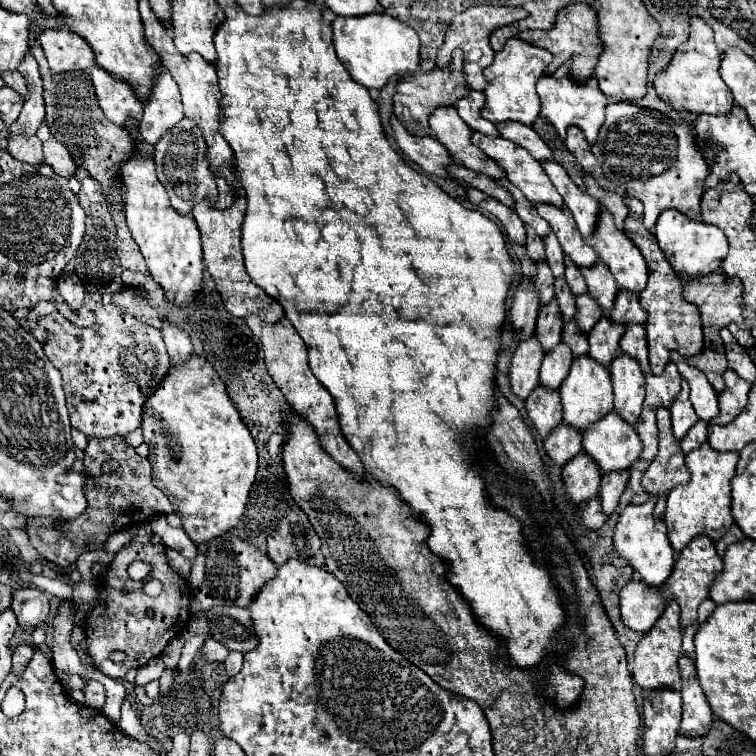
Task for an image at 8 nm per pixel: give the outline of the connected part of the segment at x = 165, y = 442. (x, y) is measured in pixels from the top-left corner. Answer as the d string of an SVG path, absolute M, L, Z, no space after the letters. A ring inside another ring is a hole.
M190 355L186 363L172 365L158 385L158 389L146 399L142 409L142 435L150 447L152 479L174 505L174 513L182 519L182 527L188 537L200 545L216 535L234 529L246 509L246 501L252 483L258 473L256 443L246 427L240 411L232 403L226 383L202 355Z

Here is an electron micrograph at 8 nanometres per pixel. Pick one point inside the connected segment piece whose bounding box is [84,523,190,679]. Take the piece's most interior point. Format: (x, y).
(119, 622)

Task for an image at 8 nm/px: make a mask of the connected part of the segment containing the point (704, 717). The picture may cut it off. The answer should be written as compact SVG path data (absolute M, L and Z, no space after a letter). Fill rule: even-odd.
M680 657L678 661L680 675L682 675L682 725L680 735L686 737L702 737L710 731L712 723L712 709L700 689L696 667L690 657Z

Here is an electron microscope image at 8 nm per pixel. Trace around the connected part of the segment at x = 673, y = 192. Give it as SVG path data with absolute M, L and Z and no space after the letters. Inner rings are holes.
M610 103L606 105L606 121L592 151L604 175L616 185L624 183L628 195L642 201L646 229L654 229L664 209L678 209L686 217L698 219L708 167L686 123L678 125L660 111L644 109L634 103Z

